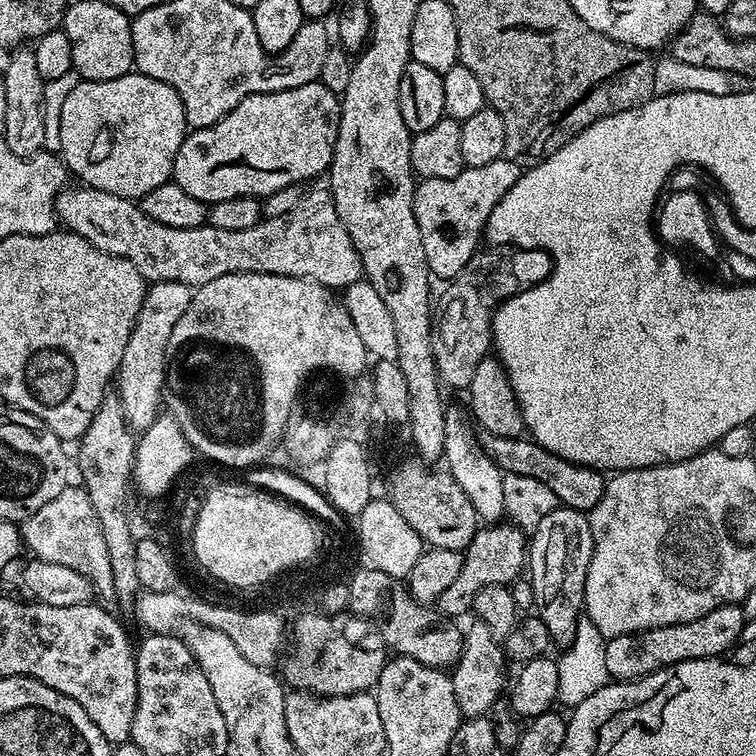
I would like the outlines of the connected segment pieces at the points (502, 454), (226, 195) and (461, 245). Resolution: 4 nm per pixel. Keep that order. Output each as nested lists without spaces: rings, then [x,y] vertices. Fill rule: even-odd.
[[[485,431],[482,443],[486,454],[490,454],[492,461],[505,473],[523,474],[525,478],[538,478],[538,482],[546,482],[546,486],[554,490],[557,501],[565,508],[589,513],[594,506],[598,506],[598,502],[602,502],[606,476],[595,468],[570,462],[523,435],[502,438],[496,436],[495,432]]]
[[[319,82],[307,84],[306,86],[294,86],[290,90],[278,90],[274,93],[252,93],[242,99],[242,102],[239,102],[238,106],[234,106],[220,121],[216,121],[213,125],[205,128],[193,128],[185,135],[182,146],[174,158],[172,180],[178,186],[182,186],[182,190],[186,194],[190,194],[190,198],[202,201],[205,206],[211,206],[218,202],[233,200],[239,196],[245,198],[267,198],[270,195],[274,195],[276,191],[282,190],[283,187],[303,185],[305,183],[304,180],[312,180],[315,176],[323,177],[334,158],[334,146],[338,138],[338,122],[340,121],[340,102],[341,97],[337,93],[331,92],[325,84]]]
[[[501,158],[499,160],[495,160],[494,162],[486,162],[486,166],[474,166],[473,168],[466,166],[454,178],[430,178],[429,180],[421,179],[419,181],[419,183],[417,183],[416,193],[414,194],[414,218],[418,222],[418,234],[422,234],[422,250],[426,250],[426,262],[428,263],[428,270],[429,270],[429,273],[431,273],[431,275],[433,277],[441,276],[441,278],[444,279],[444,282],[450,282],[452,279],[455,278],[455,276],[458,273],[465,271],[465,269],[467,269],[469,267],[469,265],[471,265],[473,263],[472,255],[475,254],[476,247],[479,246],[480,240],[481,240],[481,244],[482,244],[482,237],[484,236],[484,228],[485,228],[485,226],[488,225],[488,219],[490,218],[490,214],[494,210],[494,206],[498,206],[498,202],[502,202],[502,198],[506,194],[506,190],[510,190],[510,186],[514,186],[514,182],[518,182],[518,178],[520,177],[521,171],[522,171],[521,165],[515,164],[512,160],[506,160],[506,159]]]

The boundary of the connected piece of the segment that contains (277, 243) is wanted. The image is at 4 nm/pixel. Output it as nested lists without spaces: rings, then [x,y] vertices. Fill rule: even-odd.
[[[65,186],[56,196],[56,215],[65,229],[98,246],[106,254],[125,256],[144,276],[145,281],[173,280],[199,286],[206,282],[214,282],[214,278],[222,278],[222,274],[238,274],[253,272],[254,274],[278,274],[293,276],[303,280],[317,280],[323,288],[343,290],[358,282],[364,275],[364,267],[350,242],[350,234],[346,226],[342,226],[342,218],[338,218],[338,210],[332,201],[331,191],[310,191],[294,210],[289,210],[280,217],[261,219],[260,223],[250,226],[250,230],[218,230],[211,226],[202,228],[183,228],[174,230],[174,226],[162,226],[162,222],[154,222],[154,218],[146,218],[139,203],[127,200],[114,194],[106,194],[97,188],[87,186]]]

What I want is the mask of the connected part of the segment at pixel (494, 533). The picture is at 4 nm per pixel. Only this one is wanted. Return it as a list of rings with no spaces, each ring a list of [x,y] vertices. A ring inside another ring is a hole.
[[[497,522],[487,526],[477,527],[470,546],[463,551],[464,565],[462,574],[449,586],[442,590],[438,608],[445,617],[464,616],[472,612],[472,599],[482,591],[495,584],[511,585],[512,581],[521,579],[529,557],[529,541],[526,534],[511,522]],[[522,571],[522,572],[520,572]],[[448,615],[448,616],[447,616]]]

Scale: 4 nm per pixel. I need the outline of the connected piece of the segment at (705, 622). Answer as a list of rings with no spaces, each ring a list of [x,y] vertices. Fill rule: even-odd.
[[[719,604],[717,608],[710,610],[710,614],[694,622],[611,637],[606,643],[606,670],[616,682],[641,680],[671,664],[723,656],[740,639],[745,623],[744,609],[740,604]]]

